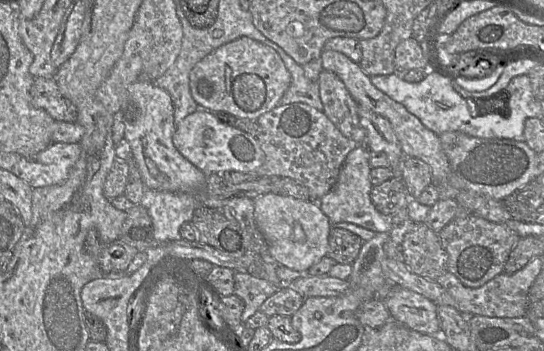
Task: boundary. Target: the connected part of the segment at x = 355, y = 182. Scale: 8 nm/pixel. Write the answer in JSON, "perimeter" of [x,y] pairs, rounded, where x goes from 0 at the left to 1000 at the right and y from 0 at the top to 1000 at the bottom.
{"perimeter":[[[658,416],[643,430],[629,467],[616,527],[585,573],[585,587],[608,638],[638,632],[689,664],[715,664],[721,647],[719,613],[697,607],[680,567],[680,547],[686,533],[680,519],[680,490],[678,427],[671,416]]]}

